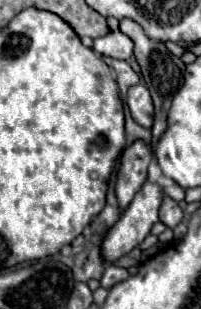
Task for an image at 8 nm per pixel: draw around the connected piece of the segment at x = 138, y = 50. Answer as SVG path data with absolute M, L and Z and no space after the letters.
M121 18L121 20L119 20L119 30L133 40L133 44L135 44L135 58L137 58L137 62L139 62L139 66L141 66L141 76L143 76L149 92L151 92L151 98L153 98L153 104L155 104L155 124L153 124L153 128L151 128L151 134L153 134L151 144L157 144L159 138L163 136L165 128L167 128L167 112L169 112L171 100L173 100L173 96L177 94L179 86L183 84L185 64L183 64L181 58L177 58L175 54L171 54L161 42L149 40L149 38L145 36L143 28L141 28L137 22L133 22L133 20L129 20L129 18Z

